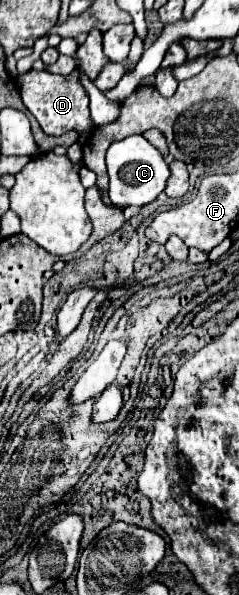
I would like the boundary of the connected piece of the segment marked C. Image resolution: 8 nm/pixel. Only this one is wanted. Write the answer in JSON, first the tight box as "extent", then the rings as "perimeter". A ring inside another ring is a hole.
{"extent":[107,136,169,208],"perimeter":[[[127,136],[109,146],[107,150],[107,170],[109,170],[109,198],[117,208],[145,206],[153,202],[167,184],[169,168],[157,148],[153,148],[143,136]]]}

